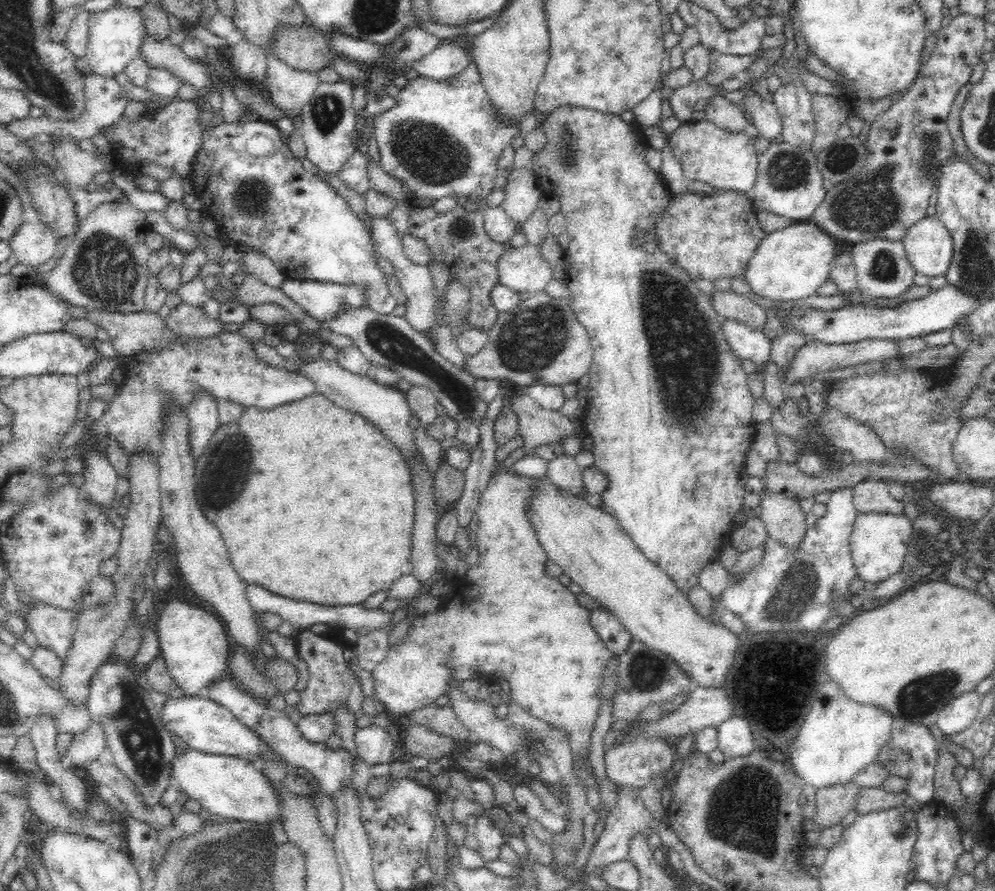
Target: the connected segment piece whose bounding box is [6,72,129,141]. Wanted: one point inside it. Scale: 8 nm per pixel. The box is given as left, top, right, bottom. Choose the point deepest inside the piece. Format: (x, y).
(105, 101)

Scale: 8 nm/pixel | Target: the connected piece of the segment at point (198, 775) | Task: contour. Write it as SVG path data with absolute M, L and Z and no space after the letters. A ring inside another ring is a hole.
M186 748L181 754L176 753L176 758L172 760L172 783L176 784L180 791L183 790L188 798L196 799L211 814L219 814L223 819L247 821L269 826L272 822L278 822L283 818L278 791L274 789L272 781L260 772L258 765L249 763L238 756L208 754Z

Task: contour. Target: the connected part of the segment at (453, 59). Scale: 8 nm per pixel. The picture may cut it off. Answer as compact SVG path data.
M442 41L438 48L412 64L410 76L428 77L437 81L448 80L460 74L470 64L471 59L471 55L464 48Z

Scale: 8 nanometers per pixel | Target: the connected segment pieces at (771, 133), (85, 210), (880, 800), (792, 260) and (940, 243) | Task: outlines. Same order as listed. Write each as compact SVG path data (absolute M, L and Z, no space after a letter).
M752 90L746 91L740 105L753 113L753 123L760 136L769 142L775 142L782 133L782 115L773 102L768 102Z
M69 185L68 193L74 201L74 211L76 211L76 219L78 224L84 220L99 204L103 202L118 201L126 196L126 190L120 188L103 189L99 188L96 191L86 191L82 188L73 188Z
M881 786L874 788L861 788L855 798L855 812L858 815L874 810L888 810L899 804L910 801L905 791L894 794L884 790Z
M815 222L793 223L768 233L760 240L746 266L744 278L754 293L773 301L798 300L816 295L817 290L829 279L835 256L834 246L832 236Z
M936 215L926 216L912 224L901 241L916 274L930 278L946 274L952 262L952 237Z

